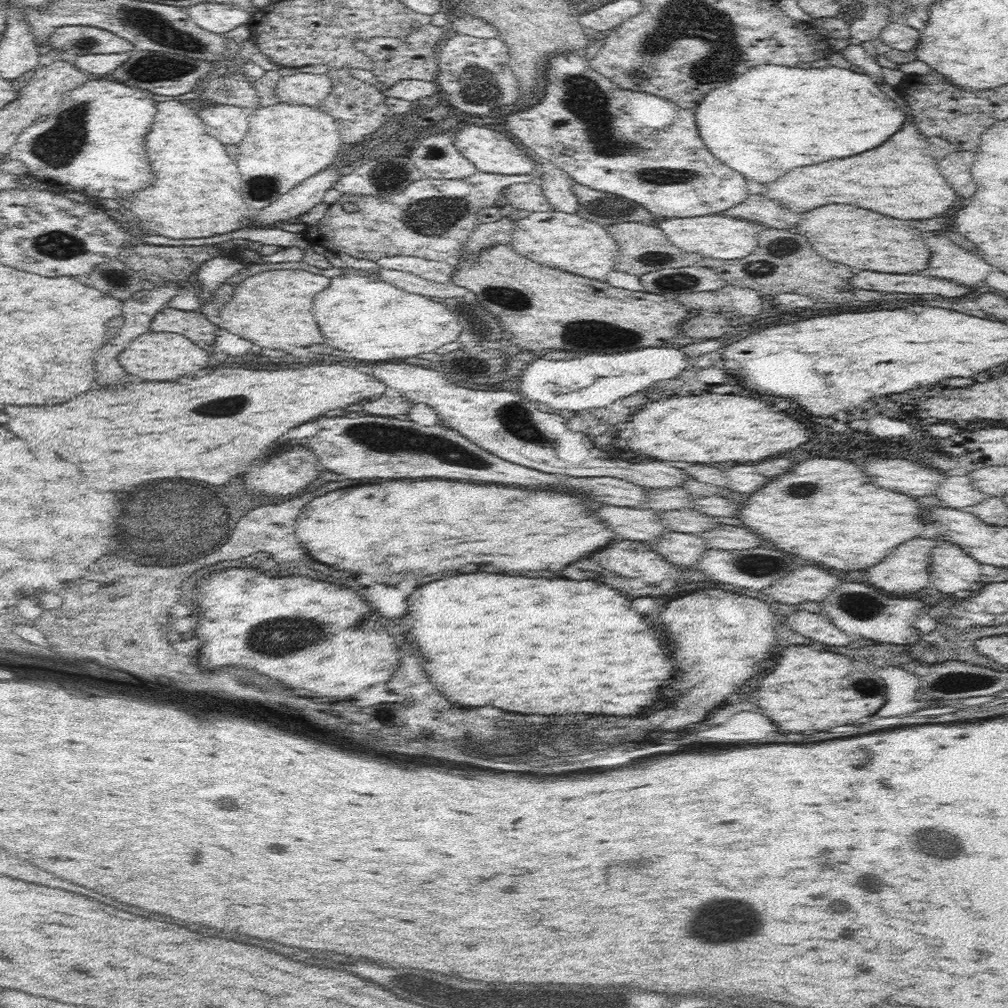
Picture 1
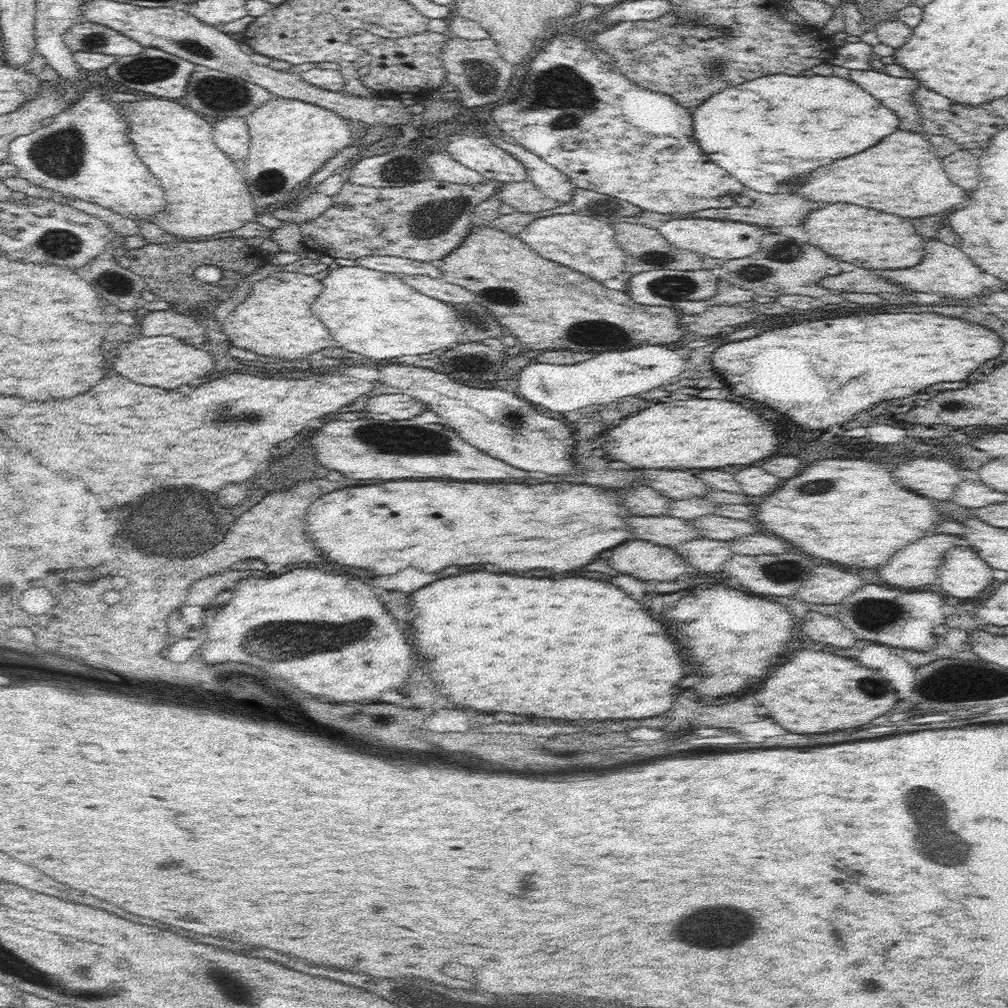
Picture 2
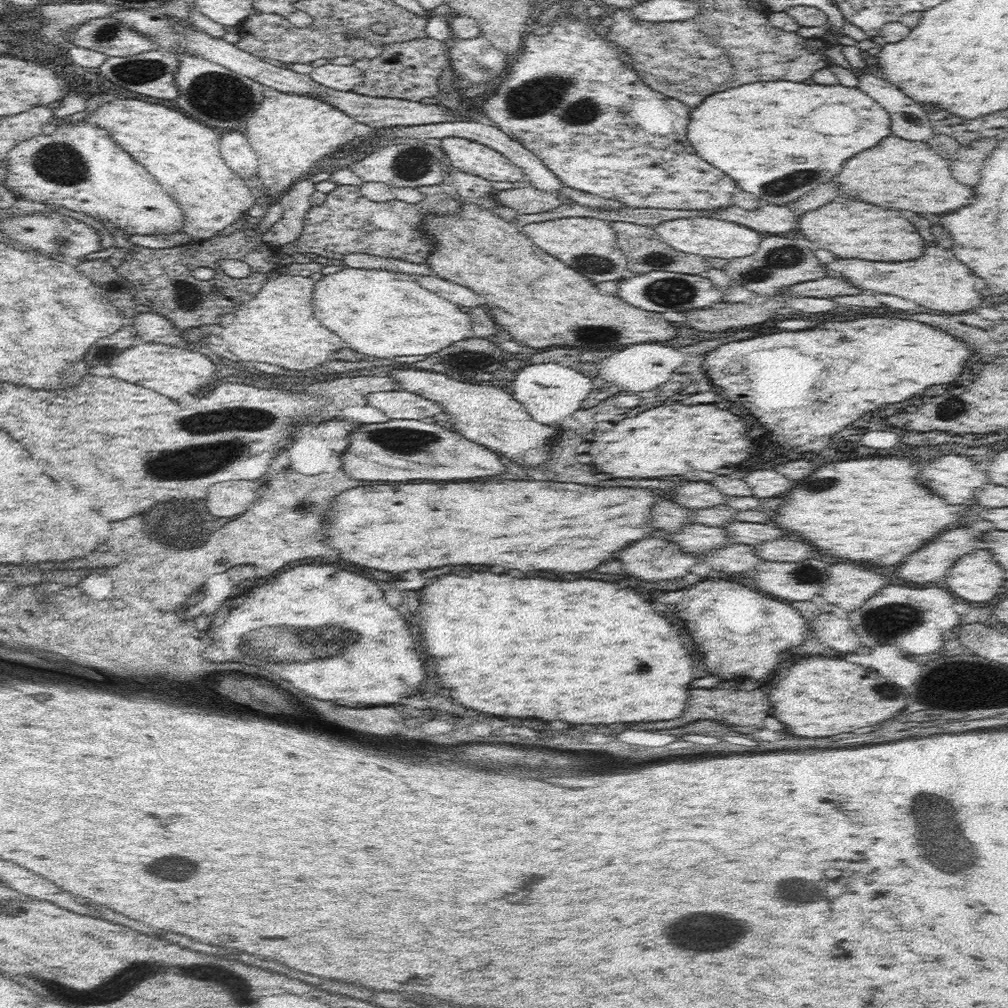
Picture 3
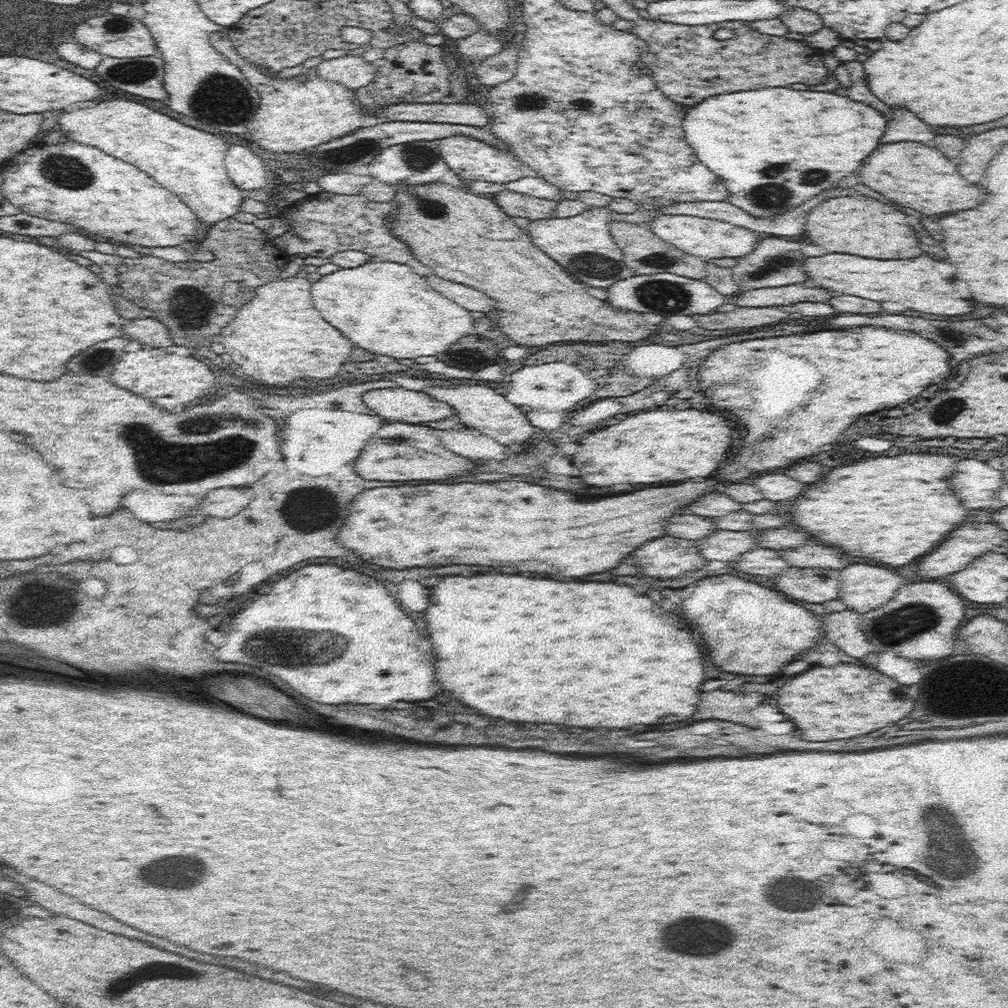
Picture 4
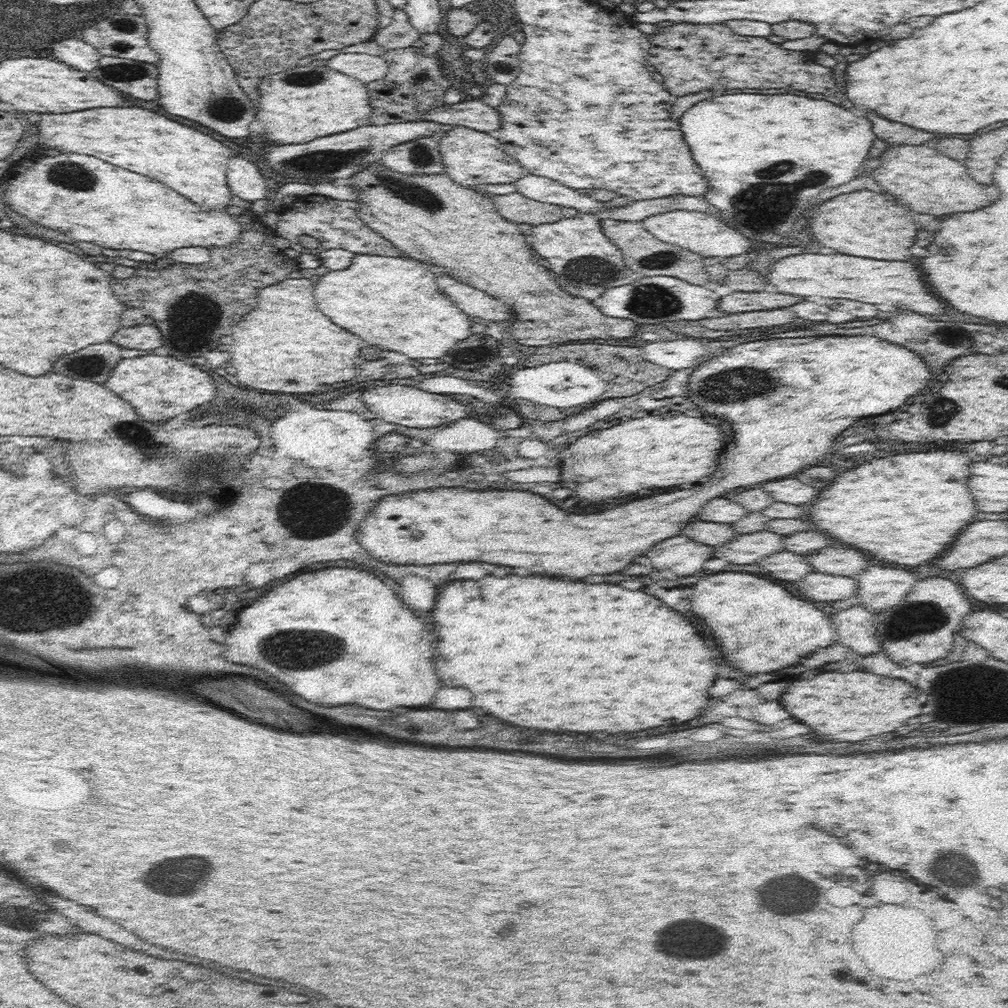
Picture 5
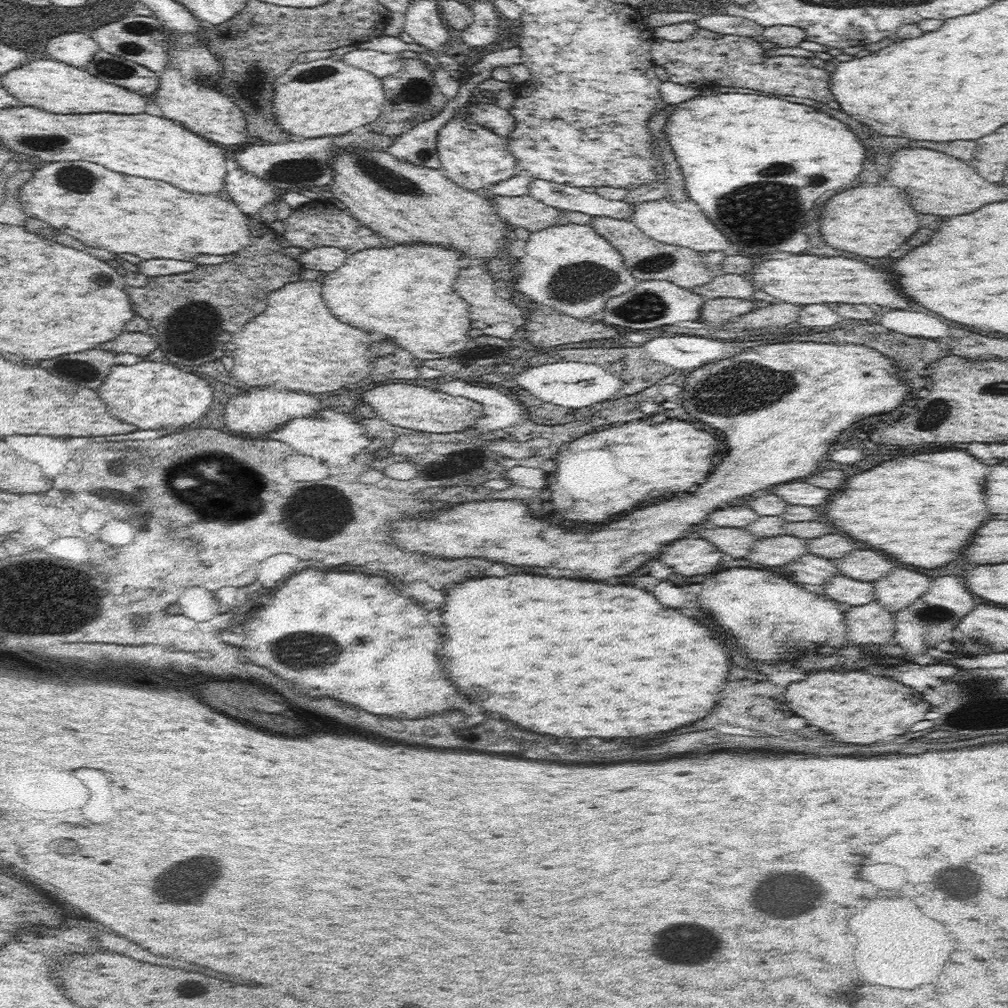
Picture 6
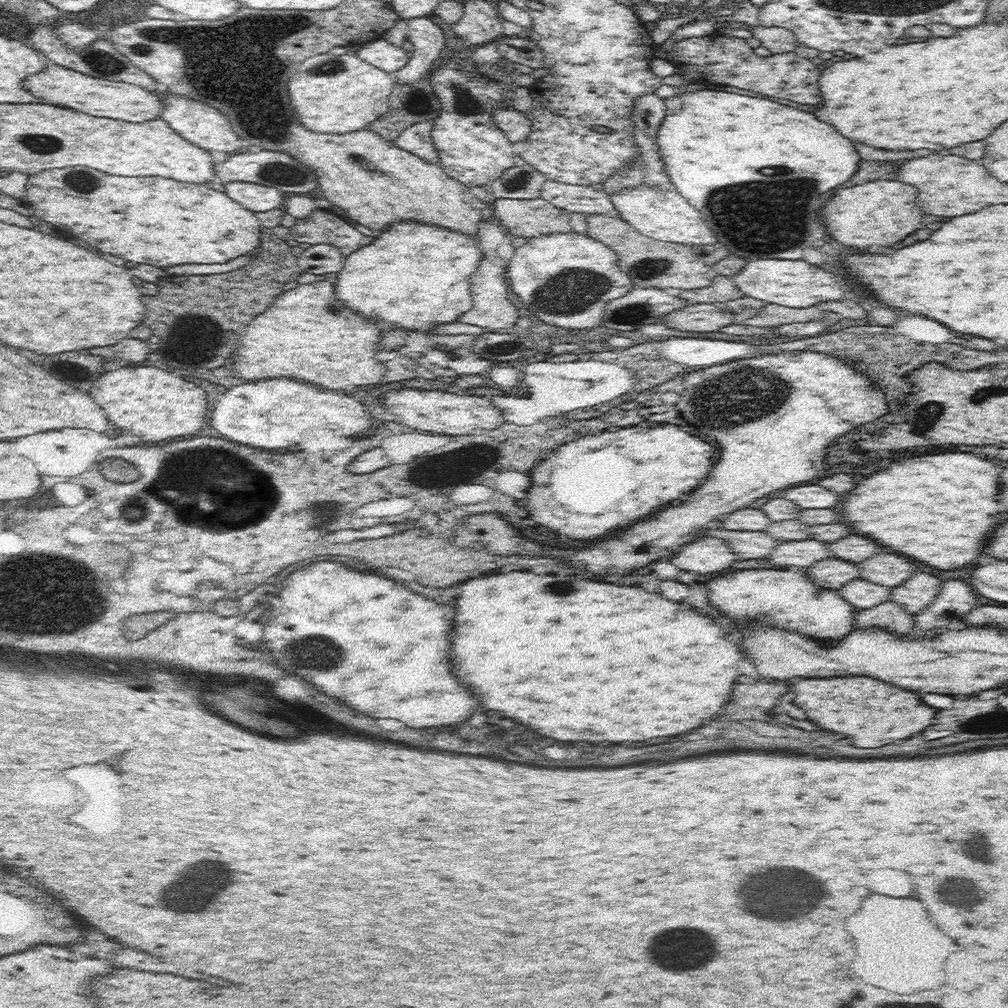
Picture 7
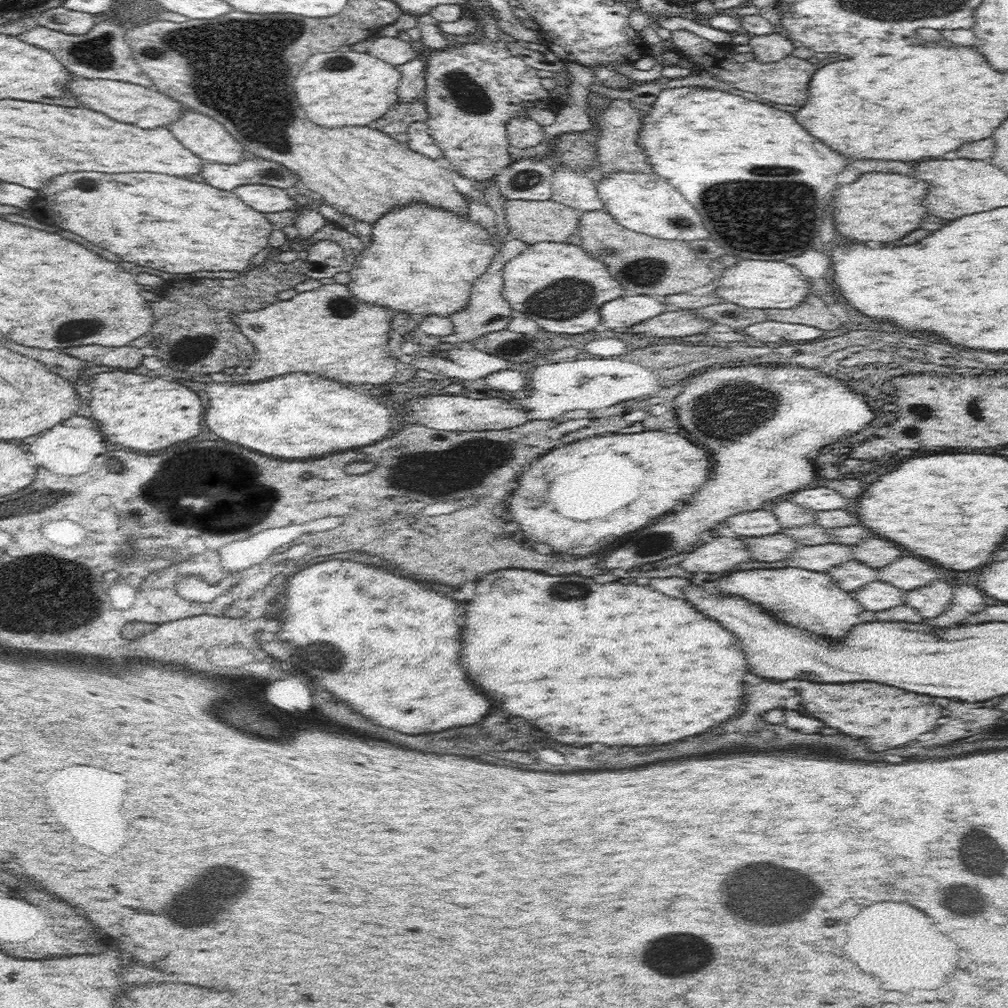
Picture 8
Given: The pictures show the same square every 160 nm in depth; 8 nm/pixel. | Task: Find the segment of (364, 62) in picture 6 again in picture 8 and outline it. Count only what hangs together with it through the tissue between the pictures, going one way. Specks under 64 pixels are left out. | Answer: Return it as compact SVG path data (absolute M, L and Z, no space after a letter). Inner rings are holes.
M376 36L367 53L397 67L415 59L420 51L415 44L410 44L399 37Z

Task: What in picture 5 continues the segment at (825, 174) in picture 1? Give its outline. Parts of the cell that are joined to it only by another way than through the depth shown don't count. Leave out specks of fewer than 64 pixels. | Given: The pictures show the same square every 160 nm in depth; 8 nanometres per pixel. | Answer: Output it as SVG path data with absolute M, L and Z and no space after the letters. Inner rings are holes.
M922 144L891 146L881 154L880 166L874 170L876 182L892 194L900 204L906 204L914 212L922 214L954 214L972 212L992 204L988 196L988 186L978 184L966 170L962 162L956 162L936 149L936 146Z

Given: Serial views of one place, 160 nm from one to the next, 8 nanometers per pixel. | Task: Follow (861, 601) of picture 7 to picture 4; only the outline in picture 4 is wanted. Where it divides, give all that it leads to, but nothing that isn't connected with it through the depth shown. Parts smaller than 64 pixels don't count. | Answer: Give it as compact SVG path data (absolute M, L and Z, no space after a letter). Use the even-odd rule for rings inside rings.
M788 567L779 574L776 589L794 601L822 604L837 598L839 576L838 569Z

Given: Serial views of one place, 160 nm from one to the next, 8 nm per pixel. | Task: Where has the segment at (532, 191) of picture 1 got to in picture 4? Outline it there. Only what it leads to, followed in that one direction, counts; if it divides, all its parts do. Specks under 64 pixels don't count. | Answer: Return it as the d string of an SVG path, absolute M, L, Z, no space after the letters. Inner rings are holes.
M508 189L496 193L494 199L508 216L522 216L530 221L552 216L558 206L555 200L536 198Z

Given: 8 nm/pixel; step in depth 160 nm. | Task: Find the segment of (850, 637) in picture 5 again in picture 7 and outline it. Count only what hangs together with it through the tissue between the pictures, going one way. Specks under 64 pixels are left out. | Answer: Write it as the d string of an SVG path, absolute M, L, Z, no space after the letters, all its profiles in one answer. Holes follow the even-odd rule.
M886 601L869 609L860 609L855 616L856 628L886 628L896 634L906 634L914 628L914 618L895 602Z

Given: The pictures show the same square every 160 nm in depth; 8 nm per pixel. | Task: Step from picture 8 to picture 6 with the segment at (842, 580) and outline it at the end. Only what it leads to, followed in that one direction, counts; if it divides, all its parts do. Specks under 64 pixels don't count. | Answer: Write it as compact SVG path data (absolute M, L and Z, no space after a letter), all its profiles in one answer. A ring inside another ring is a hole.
M814 553L800 555L783 567L774 567L772 570L774 574L784 574L784 577L800 585L824 585L831 576L839 574L834 559L824 558Z

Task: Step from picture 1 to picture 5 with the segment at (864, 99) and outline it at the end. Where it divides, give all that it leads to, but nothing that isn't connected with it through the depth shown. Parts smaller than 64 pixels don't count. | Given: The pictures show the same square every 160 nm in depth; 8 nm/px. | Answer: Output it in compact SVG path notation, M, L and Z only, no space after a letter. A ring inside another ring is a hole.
M792 94L714 96L684 112L680 125L696 164L704 170L710 182L710 192L704 192L702 197L718 209L720 219L726 220L726 224L734 229L768 228L772 232L789 233L804 208L810 206L812 196L815 197L826 186L840 186L852 180L854 170L860 170L877 136L872 132L868 118L856 116L840 104Z

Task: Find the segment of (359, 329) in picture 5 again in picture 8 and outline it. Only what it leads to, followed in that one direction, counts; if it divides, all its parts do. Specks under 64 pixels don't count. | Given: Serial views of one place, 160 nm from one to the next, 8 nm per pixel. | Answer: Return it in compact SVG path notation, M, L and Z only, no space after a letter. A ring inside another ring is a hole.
M421 202L404 204L384 213L372 226L372 240L351 264L351 281L347 284L356 300L379 304L394 312L414 315L441 314L449 316L462 310L471 294L475 280L486 272L492 258L500 252L505 236L492 236L486 228L472 222L468 216L436 208Z

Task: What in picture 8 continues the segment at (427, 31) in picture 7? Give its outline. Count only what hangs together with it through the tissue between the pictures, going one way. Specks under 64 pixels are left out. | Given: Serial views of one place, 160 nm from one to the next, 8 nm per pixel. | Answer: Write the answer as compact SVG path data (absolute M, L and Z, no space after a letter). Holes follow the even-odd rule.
M422 53L406 64L398 65L401 77L397 88L398 101L405 103L424 99L426 58Z

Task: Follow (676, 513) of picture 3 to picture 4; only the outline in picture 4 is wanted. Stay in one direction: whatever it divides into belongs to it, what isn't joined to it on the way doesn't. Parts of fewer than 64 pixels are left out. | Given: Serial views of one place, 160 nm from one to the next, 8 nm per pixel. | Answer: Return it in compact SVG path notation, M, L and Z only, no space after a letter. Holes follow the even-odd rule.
M678 513L666 521L666 535L697 541L706 538L716 528L712 517Z

